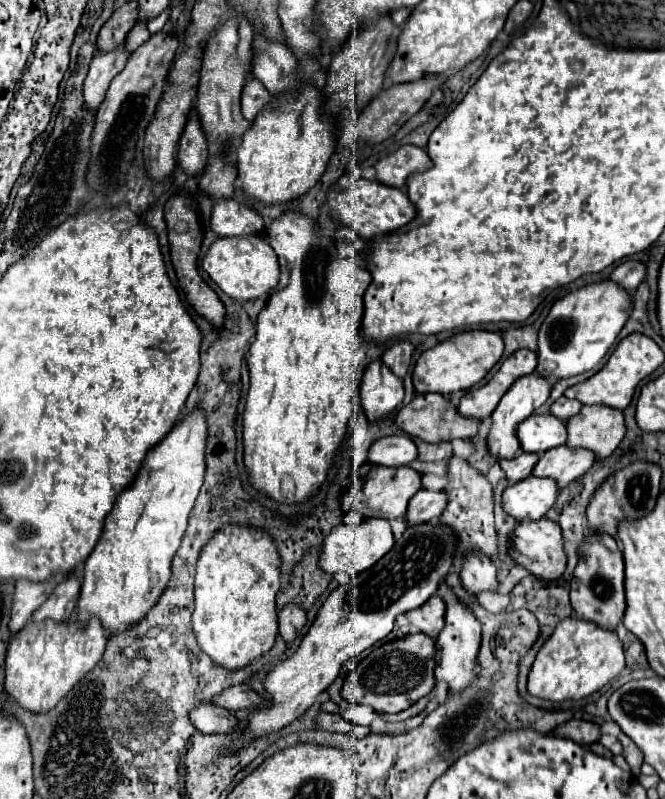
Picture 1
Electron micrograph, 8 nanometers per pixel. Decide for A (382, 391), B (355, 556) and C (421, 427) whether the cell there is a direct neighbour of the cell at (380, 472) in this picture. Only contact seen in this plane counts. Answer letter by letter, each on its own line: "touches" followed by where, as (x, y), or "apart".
A: apart
B: touches (377, 517)
C: apart

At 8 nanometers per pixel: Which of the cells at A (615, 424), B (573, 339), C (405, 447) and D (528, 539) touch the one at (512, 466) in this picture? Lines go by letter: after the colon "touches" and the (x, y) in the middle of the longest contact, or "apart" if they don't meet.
A: apart
B: apart
C: apart
D: apart

